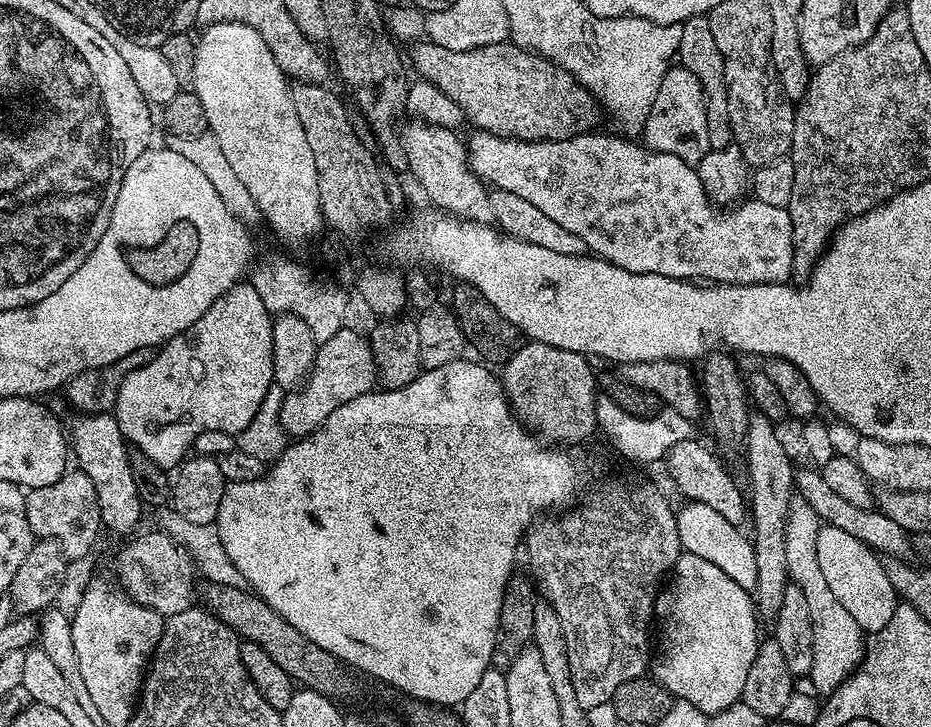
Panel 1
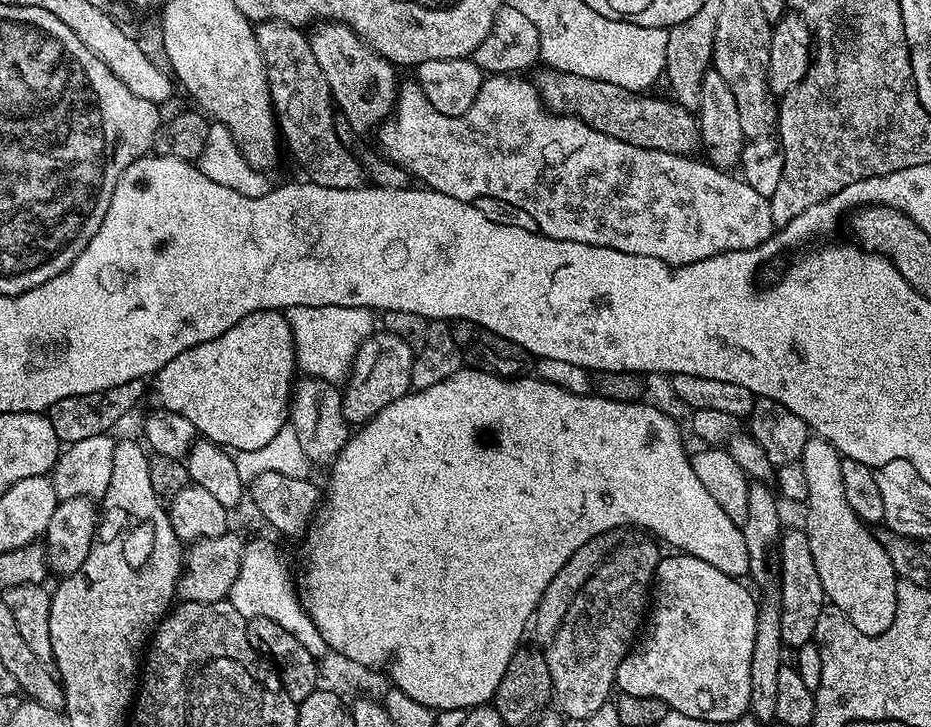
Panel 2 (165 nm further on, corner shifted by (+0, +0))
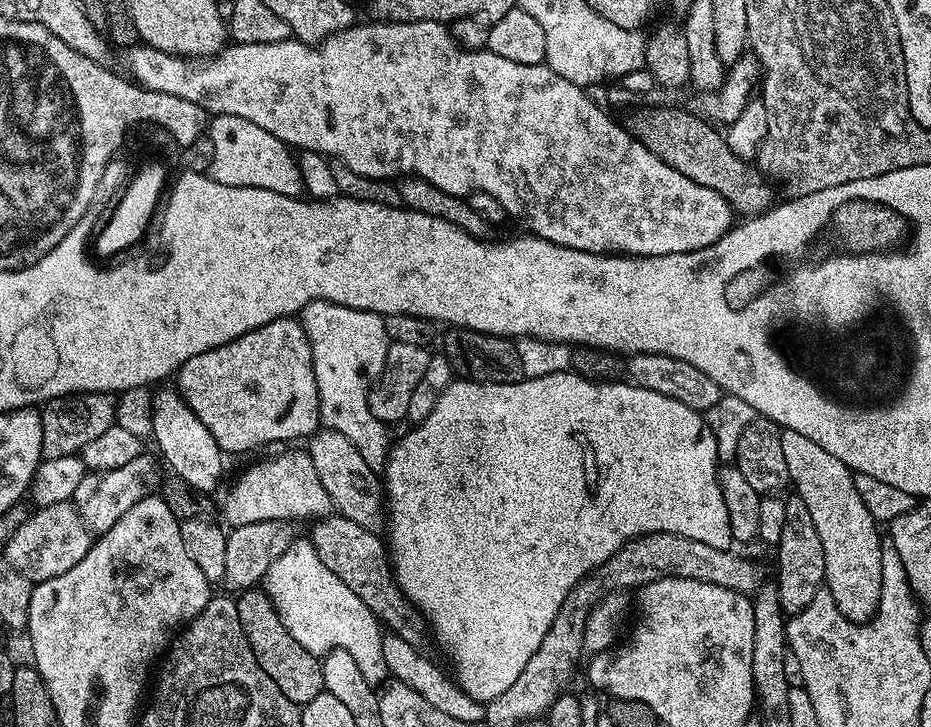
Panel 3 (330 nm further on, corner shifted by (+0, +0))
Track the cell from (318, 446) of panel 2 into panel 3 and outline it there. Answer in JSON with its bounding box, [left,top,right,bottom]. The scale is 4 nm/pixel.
[307,430,386,533]

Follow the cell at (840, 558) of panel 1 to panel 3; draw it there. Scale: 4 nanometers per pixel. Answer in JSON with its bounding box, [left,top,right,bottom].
[781,430,882,624]

